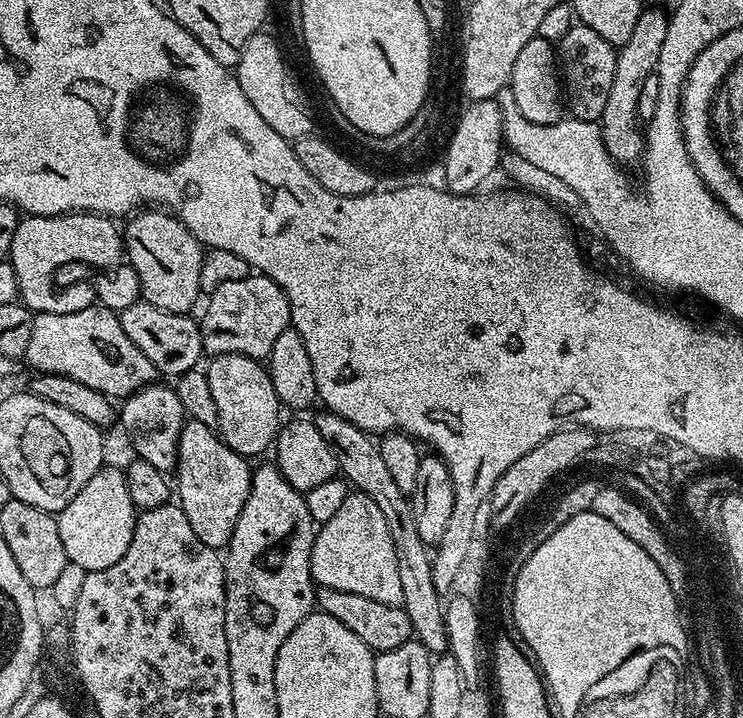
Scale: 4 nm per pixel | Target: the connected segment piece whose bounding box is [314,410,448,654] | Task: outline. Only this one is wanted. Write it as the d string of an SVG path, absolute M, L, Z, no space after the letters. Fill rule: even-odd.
M320 410L320 413L314 416L314 422L318 426L318 434L322 434L322 438L326 438L326 442L336 451L336 466L339 475L346 478L355 491L366 494L366 498L371 498L386 518L390 538L394 538L394 558L398 561L402 606L412 623L415 639L419 640L422 646L426 646L426 650L430 653L447 653L445 601L442 599L442 593L434 586L432 552L429 544L422 542L422 534L418 534L418 525L414 519L409 493L403 492L394 482L380 453L379 443L369 433L363 432L352 422L346 422L346 418L327 410Z

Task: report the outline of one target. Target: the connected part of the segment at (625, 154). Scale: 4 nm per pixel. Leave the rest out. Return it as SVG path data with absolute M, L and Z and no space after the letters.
M646 10L630 33L630 42L621 46L616 54L614 82L610 85L610 95L606 97L606 110L602 110L598 123L610 158L614 158L621 166L639 165L644 159L646 132L638 114L638 97L642 94L646 78L656 75L658 54L662 54L662 41L666 39L668 17L667 11Z

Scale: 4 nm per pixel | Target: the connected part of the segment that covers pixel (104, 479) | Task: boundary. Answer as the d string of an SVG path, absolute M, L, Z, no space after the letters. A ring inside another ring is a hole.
M123 467L98 469L94 478L90 478L90 482L86 482L86 486L82 486L82 490L78 490L78 494L74 494L74 498L70 498L68 505L56 516L68 563L82 566L86 573L114 566L114 562L126 554L130 538L134 538L138 510L130 500L130 486L126 486L124 473Z

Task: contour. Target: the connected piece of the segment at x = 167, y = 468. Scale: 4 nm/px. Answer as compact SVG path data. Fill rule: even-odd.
M153 382L140 388L133 396L123 397L118 408L118 424L128 431L132 439L132 448L139 459L150 462L154 470L165 474L175 473L178 462L178 438L182 434L182 426L186 413L182 402L178 402L175 387L168 388L164 382Z

